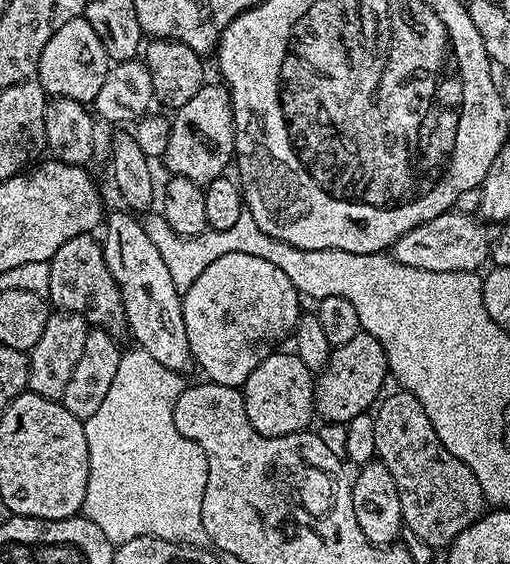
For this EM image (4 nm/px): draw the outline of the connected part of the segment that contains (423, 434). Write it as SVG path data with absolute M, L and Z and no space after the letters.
M400 389L387 395L379 400L372 415L375 458L390 469L390 477L394 477L394 485L398 485L398 501L402 501L407 534L418 537L427 547L447 548L462 529L484 514L484 485L466 464L442 445L438 433L434 433L434 425L430 425L430 417L426 417L426 409L422 409L422 401L418 401L414 393Z

